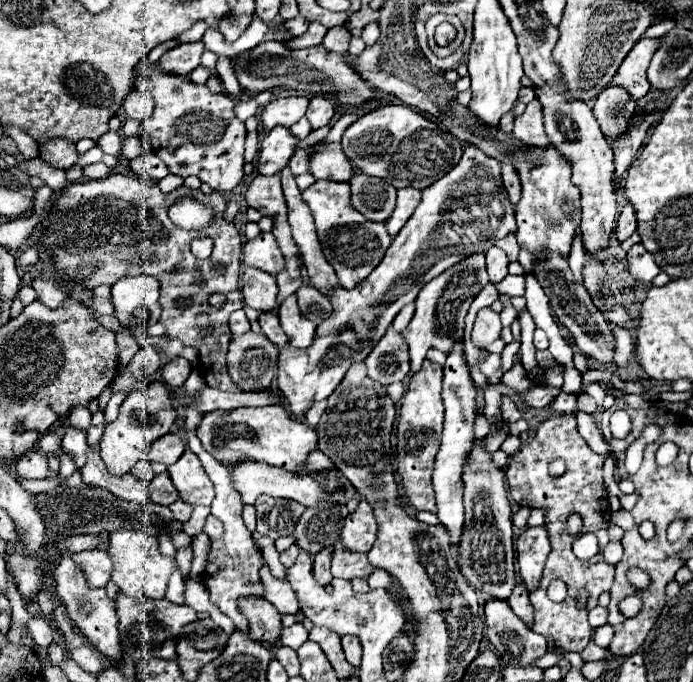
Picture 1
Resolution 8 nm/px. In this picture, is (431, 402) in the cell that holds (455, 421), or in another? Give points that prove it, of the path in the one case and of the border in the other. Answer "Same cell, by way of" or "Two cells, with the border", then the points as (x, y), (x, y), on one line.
Two cells, with the border (435, 498), (433, 469), (441, 446), (443, 421), (445, 418), (445, 406), (442, 398), (443, 366)

